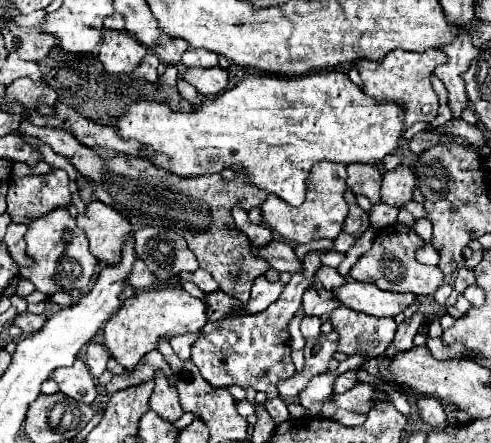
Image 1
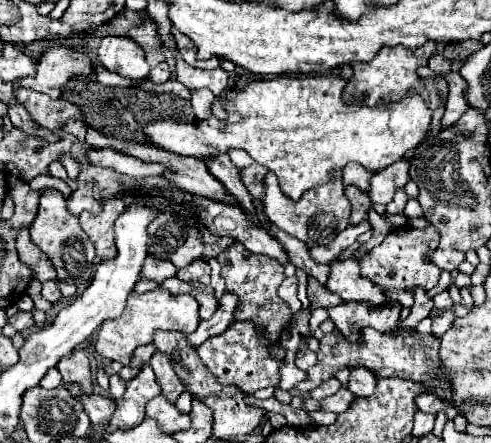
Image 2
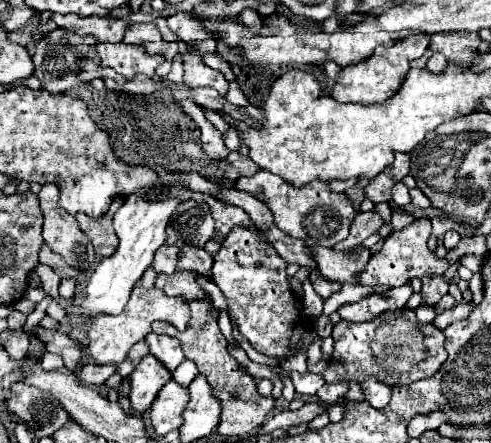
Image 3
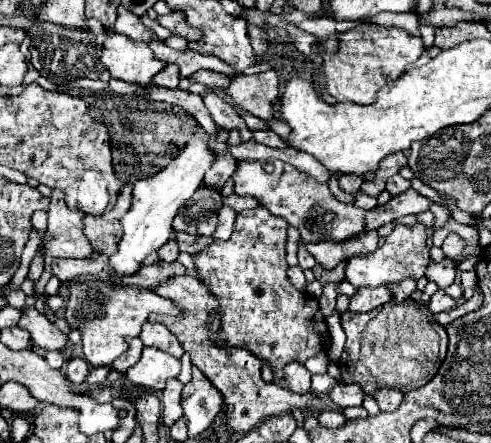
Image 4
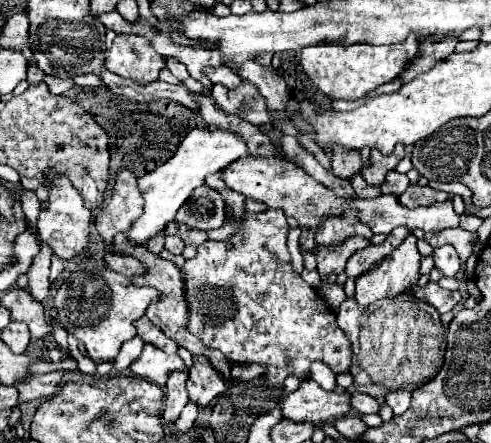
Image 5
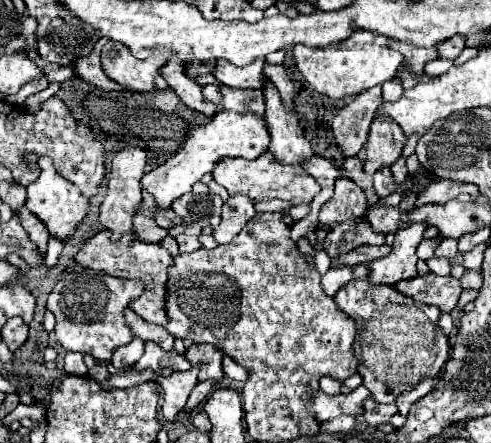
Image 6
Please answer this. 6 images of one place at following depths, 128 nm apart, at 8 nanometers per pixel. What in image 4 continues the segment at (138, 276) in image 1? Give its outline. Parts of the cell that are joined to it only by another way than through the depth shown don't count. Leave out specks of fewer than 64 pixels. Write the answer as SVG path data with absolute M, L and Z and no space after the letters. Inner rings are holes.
M174 238L168 240L168 244L164 244L164 248L158 250L158 254L160 254L160 258L164 262L174 262L178 258L178 244L176 244L176 240Z

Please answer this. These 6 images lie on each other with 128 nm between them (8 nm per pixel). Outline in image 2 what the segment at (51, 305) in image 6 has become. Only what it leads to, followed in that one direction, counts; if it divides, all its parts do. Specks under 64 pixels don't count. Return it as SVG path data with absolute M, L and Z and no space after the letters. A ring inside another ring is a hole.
M156 288L152 292L146 292L146 294L132 292L128 296L128 304L126 304L126 310L122 312L122 316L118 320L106 320L100 326L94 348L100 356L104 356L108 360L116 360L122 366L128 366L130 360L132 360L132 352L138 346L152 342L152 332L156 328L160 328L160 330L180 330L184 334L190 334L190 332L196 330L198 322L200 322L198 302L188 294L172 296L164 288Z

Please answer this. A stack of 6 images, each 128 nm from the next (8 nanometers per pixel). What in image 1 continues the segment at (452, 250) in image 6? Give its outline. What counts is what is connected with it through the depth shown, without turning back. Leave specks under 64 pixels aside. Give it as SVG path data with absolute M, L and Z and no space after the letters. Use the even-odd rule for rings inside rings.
M420 310L414 312L410 318L406 318L406 320L398 326L398 332L396 332L392 344L388 346L388 350L384 352L384 356L394 356L394 354L400 352L400 350L410 350L410 348L412 348L412 340L414 340L414 336L416 336L422 320L424 320L424 314L422 314Z

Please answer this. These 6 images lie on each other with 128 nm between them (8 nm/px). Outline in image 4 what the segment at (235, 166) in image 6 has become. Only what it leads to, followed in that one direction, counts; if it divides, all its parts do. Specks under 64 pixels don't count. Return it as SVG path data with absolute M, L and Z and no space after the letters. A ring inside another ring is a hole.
M238 162L238 168L234 172L234 190L240 196L254 196L260 200L264 208L268 208L272 214L282 216L288 220L288 224L296 226L302 234L300 250L298 250L298 264L302 270L314 268L316 260L312 254L306 252L306 244L320 242L320 240L346 240L364 230L364 214L366 210L354 206L354 204L342 204L338 202L328 184L320 184L314 178L298 172L294 166L286 162L274 162L272 172L264 170L264 162Z

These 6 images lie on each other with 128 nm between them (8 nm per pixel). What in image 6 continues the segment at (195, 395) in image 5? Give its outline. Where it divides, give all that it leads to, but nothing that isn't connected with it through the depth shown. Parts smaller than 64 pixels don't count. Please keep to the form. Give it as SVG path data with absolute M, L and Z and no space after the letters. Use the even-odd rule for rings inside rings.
M192 344L190 348L186 348L184 356L190 360L190 364L200 366L200 374L198 374L200 380L212 378L214 382L220 382L224 378L224 372L222 372L224 354L212 344Z

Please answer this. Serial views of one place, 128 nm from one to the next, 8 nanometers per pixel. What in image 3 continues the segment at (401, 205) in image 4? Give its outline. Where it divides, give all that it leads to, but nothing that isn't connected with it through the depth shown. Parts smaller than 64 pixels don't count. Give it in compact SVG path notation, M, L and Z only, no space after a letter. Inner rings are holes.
M358 212L350 226L348 238L342 240L340 244L336 244L334 248L336 250L352 250L352 248L360 246L370 234L376 234L382 224L384 224L384 220L378 212Z

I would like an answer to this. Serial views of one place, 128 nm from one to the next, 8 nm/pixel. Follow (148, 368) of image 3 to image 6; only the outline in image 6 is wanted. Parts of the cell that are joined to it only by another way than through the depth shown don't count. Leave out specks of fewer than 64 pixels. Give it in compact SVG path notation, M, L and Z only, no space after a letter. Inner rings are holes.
M146 342L146 348L144 348L144 354L142 358L132 366L134 370L144 370L144 368L152 368L156 374L160 376L170 376L172 372L178 372L178 370L188 370L190 364L188 360L178 354L176 350L160 350L158 344L154 342Z

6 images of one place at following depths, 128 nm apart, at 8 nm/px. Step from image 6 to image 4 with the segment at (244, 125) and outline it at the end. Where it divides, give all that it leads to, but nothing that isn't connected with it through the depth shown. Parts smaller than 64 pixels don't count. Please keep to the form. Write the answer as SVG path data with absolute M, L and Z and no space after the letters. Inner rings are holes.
M194 136L164 170L160 170L154 176L142 178L134 184L132 208L120 220L124 236L118 244L118 250L110 256L110 266L116 274L120 276L134 274L142 266L142 260L148 254L152 254L154 250L158 250L162 244L168 242L168 238L172 236L172 220L178 208L184 206L192 198L192 194L198 190L198 186L204 180L206 170L212 168L214 160L216 160L214 150L208 148L202 138Z

